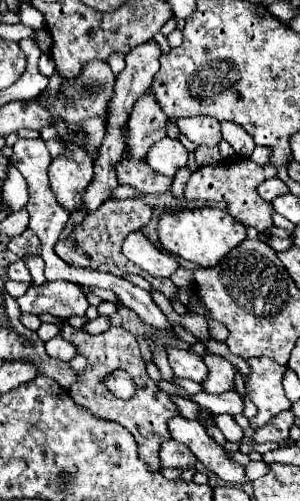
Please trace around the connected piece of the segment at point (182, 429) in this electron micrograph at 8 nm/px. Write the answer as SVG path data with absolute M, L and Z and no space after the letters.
M173 416L169 422L169 434L173 440L185 444L197 460L201 460L211 472L215 472L219 478L227 482L247 482L245 468L231 462L225 456L225 450L215 444L213 438L207 436L205 428L197 420L187 420L183 416Z

